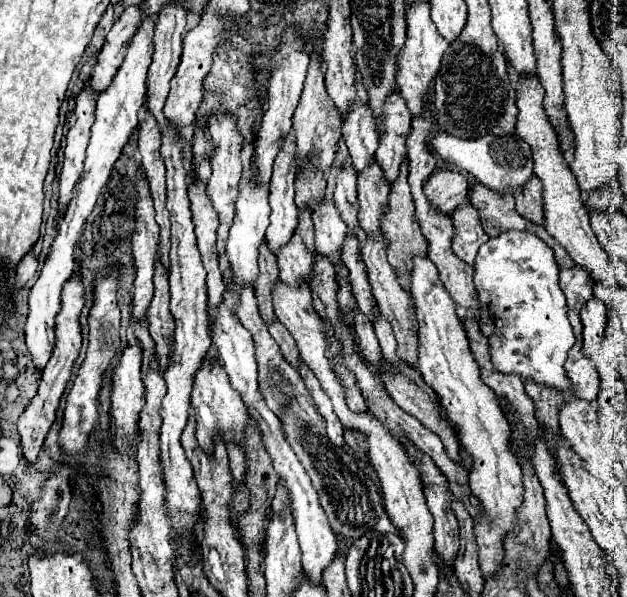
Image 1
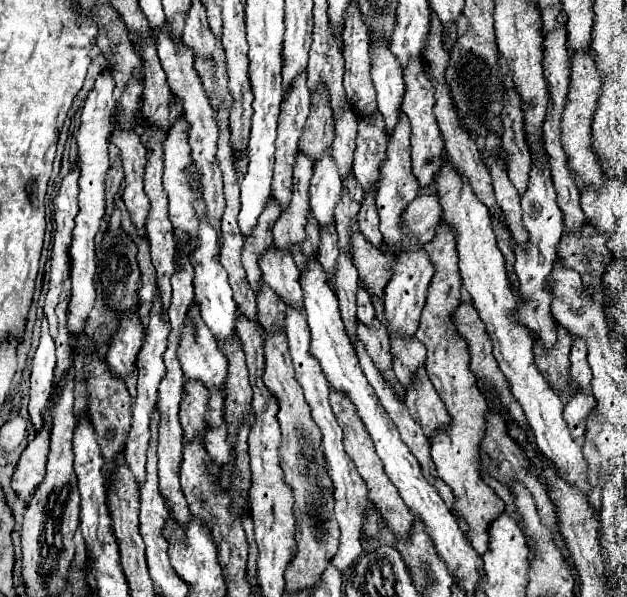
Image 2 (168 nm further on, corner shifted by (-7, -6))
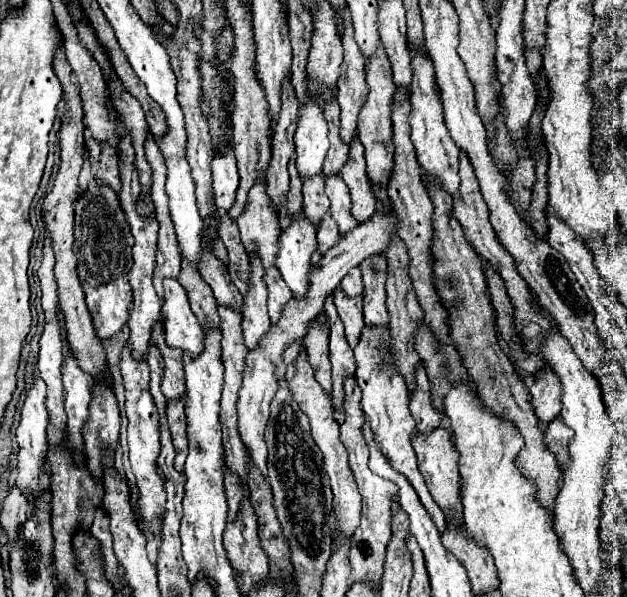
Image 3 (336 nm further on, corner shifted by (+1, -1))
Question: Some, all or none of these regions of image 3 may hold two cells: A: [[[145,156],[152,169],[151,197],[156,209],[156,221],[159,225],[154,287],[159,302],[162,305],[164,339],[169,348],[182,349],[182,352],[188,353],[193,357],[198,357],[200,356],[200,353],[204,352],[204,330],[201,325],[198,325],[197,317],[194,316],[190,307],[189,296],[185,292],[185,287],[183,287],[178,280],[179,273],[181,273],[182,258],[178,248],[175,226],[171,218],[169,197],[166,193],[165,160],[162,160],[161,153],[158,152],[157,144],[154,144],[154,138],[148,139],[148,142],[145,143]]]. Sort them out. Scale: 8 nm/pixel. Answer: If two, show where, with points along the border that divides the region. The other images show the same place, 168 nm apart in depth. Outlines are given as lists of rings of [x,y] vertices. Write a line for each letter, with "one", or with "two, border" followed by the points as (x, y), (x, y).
A: two, border (177, 279), (168, 277), (162, 282), (164, 298), (162, 306)

